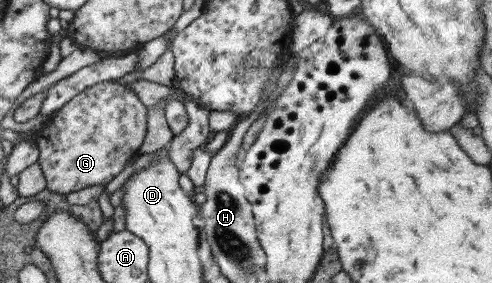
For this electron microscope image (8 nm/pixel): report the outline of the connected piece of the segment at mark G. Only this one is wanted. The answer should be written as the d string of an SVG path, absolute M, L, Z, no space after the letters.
M109 80L94 84L69 100L58 110L57 115L45 121L41 131L33 138L34 144L40 150L38 163L46 178L46 187L65 195L90 186L105 185L113 180L124 169L127 161L140 153L140 146L149 130L147 111L148 108L128 84L111 83Z

